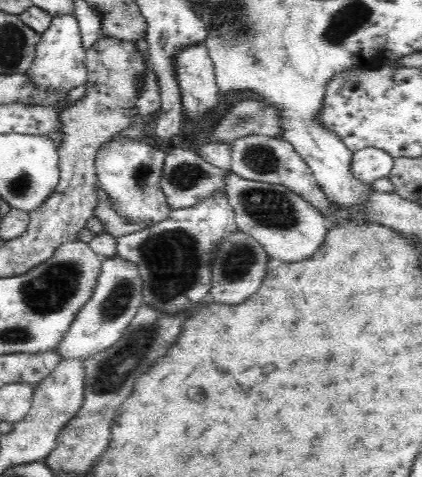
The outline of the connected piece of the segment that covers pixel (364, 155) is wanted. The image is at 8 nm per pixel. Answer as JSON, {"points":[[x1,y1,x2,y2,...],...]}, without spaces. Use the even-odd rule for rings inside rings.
{"points":[[366,147,353,152,349,173,361,185,371,186,376,180,389,177,393,162,385,150]]}

